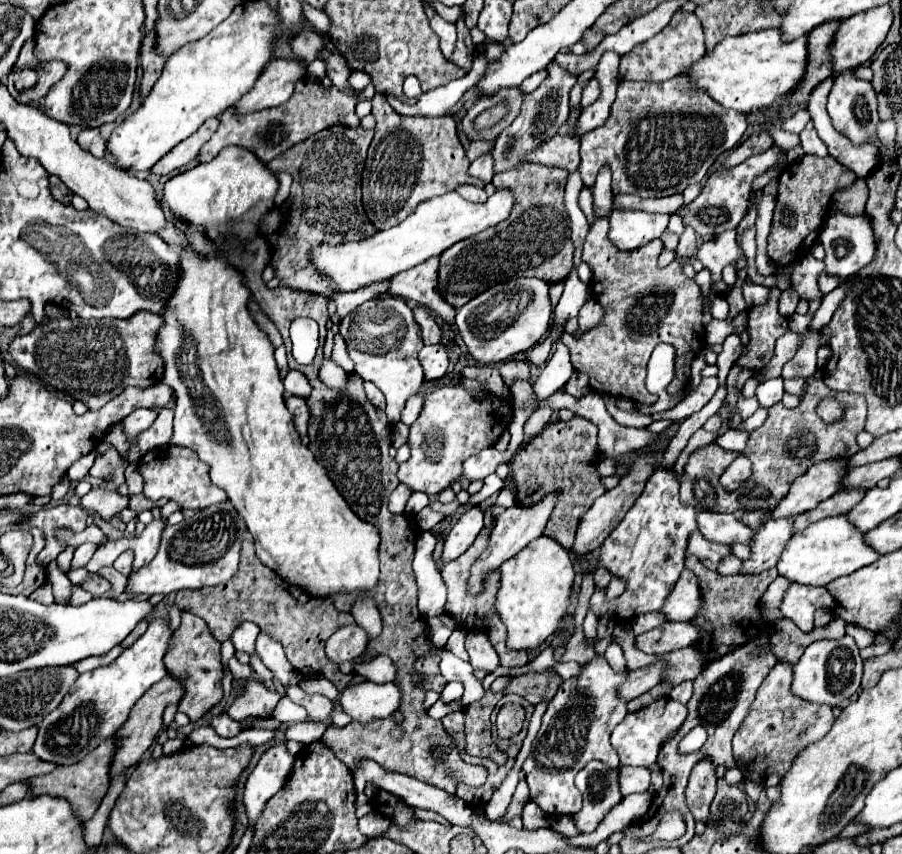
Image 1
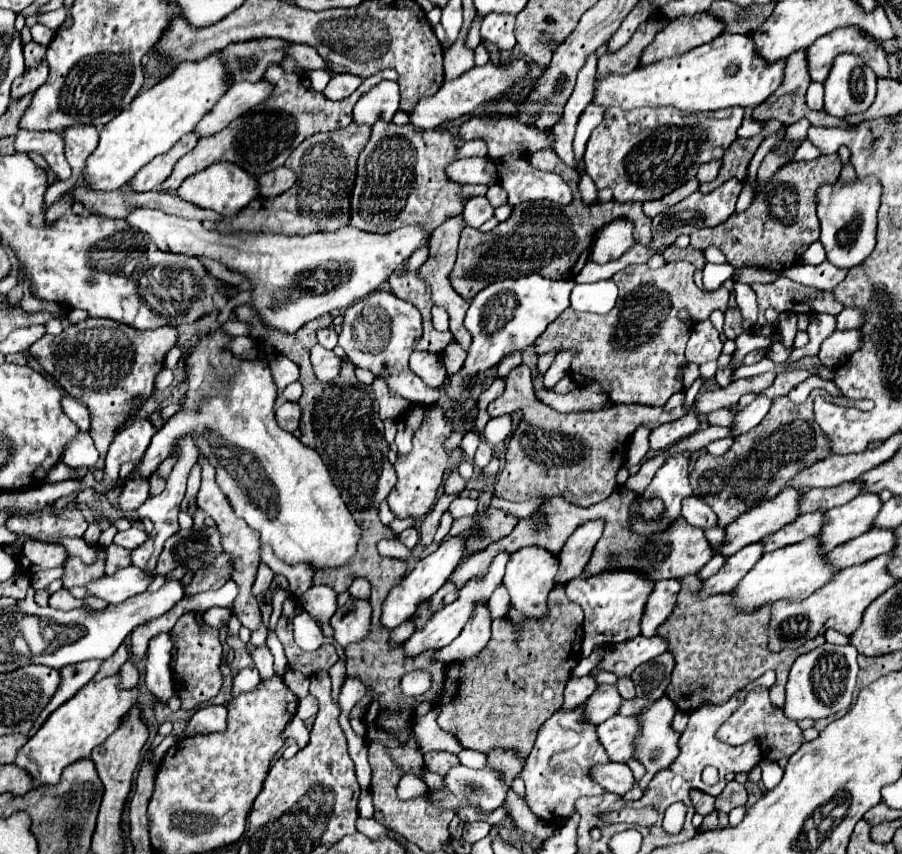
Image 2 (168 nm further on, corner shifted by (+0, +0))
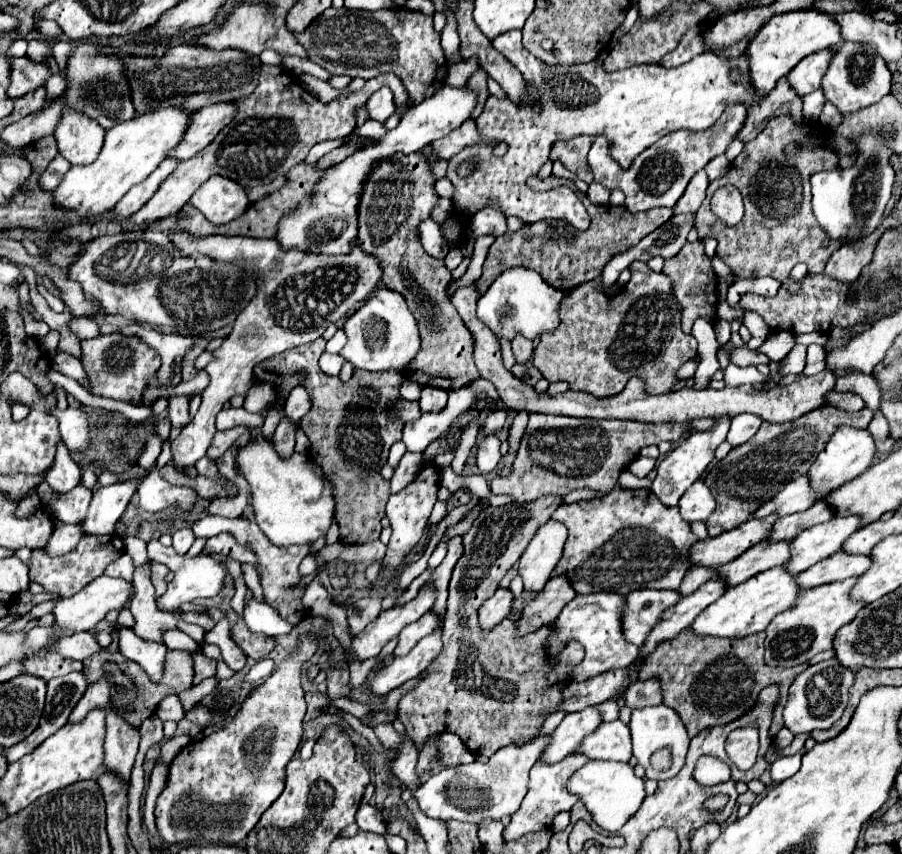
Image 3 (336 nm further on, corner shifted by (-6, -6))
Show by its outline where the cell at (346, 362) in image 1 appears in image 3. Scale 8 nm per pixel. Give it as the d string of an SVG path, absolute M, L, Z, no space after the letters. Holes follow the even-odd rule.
M404 378L402 386L400 387L400 394L405 400L417 401L420 398L421 390L422 386L412 380L408 380L408 378Z

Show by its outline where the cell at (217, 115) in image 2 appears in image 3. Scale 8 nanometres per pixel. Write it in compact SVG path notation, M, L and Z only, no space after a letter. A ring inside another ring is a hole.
M220 102L212 106L204 106L196 112L192 112L192 122L188 122L188 130L184 134L184 140L180 140L180 146L168 154L176 160L188 160L196 156L200 150L204 150L212 138L236 116L234 102Z

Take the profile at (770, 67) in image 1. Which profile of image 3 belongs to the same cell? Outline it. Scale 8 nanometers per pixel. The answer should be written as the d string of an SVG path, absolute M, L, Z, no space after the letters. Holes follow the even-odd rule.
M520 30L498 36L494 48L520 70L528 84L528 98L524 98L522 104L516 104L510 98L490 96L484 112L476 120L480 142L466 146L460 154L448 160L446 178L454 182L452 206L462 228L472 214L486 208L490 202L498 202L506 216L518 216L526 224L550 218L564 220L576 230L588 230L590 216L580 198L536 198L536 192L526 186L526 178L538 174L556 142L566 142L582 134L606 136L612 158L626 168L636 154L644 152L668 132L682 128L706 130L720 118L728 104L742 102L752 106L762 98L750 86L748 60L744 54L738 60L722 60L712 52L706 52L678 68L646 64L620 72L604 72L596 60L576 66L548 66L522 46ZM734 66L744 70L740 86L730 80L730 68ZM496 142L508 146L508 152L500 158L492 154ZM472 156L480 158L476 170L466 178L458 176L456 166Z

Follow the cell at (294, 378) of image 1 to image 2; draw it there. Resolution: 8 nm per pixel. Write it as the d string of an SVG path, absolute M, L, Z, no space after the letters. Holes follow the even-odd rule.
M292 382L292 384L288 384L282 390L282 398L284 400L290 400L290 402L296 402L300 398L300 394L302 394L302 384L300 382Z

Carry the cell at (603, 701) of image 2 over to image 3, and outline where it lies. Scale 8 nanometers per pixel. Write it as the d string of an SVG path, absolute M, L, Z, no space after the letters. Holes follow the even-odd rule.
M588 706L586 710L566 714L564 720L558 724L558 728L552 732L550 742L546 744L538 760L548 764L560 762L568 754L572 754L572 750L582 742L582 738L590 734L592 730L596 730L600 724L602 720L596 706Z

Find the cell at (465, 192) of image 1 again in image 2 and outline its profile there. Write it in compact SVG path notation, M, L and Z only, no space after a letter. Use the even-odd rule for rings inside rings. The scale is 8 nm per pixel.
M486 196L470 198L464 206L464 212L462 212L462 216L466 216L468 226L472 226L472 228L480 228L486 220L492 218L492 214L494 214L494 208L490 206Z

